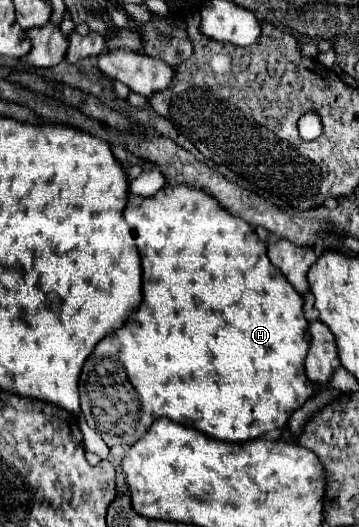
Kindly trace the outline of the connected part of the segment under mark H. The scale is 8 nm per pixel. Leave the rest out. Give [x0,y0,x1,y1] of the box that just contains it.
[80,184,316,446]

